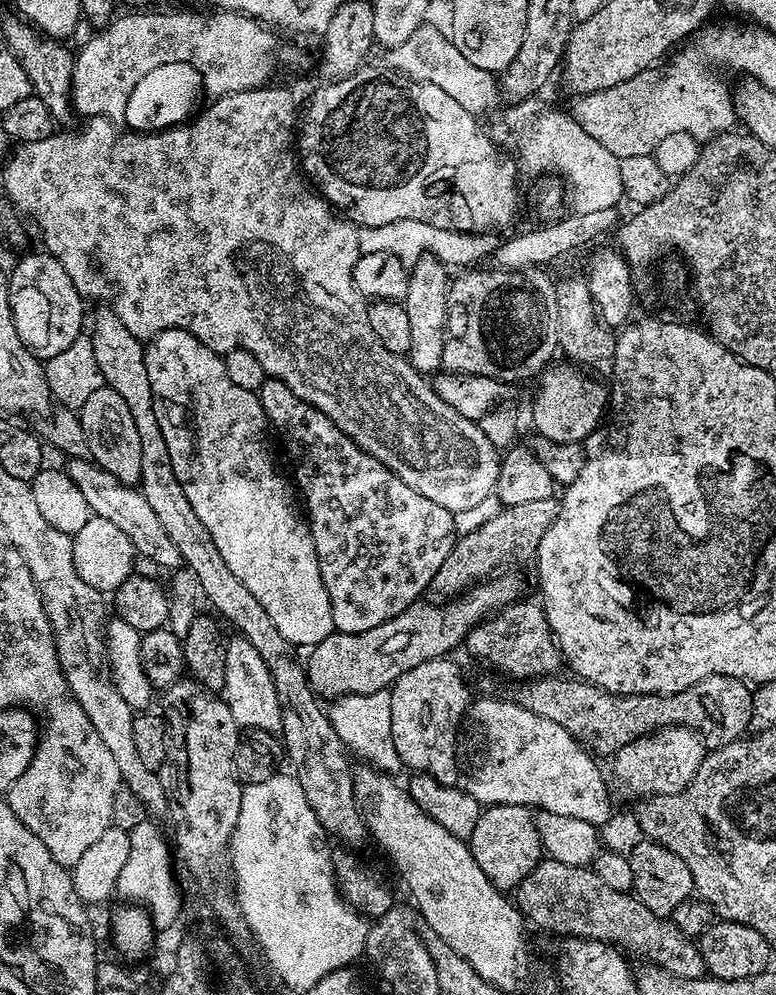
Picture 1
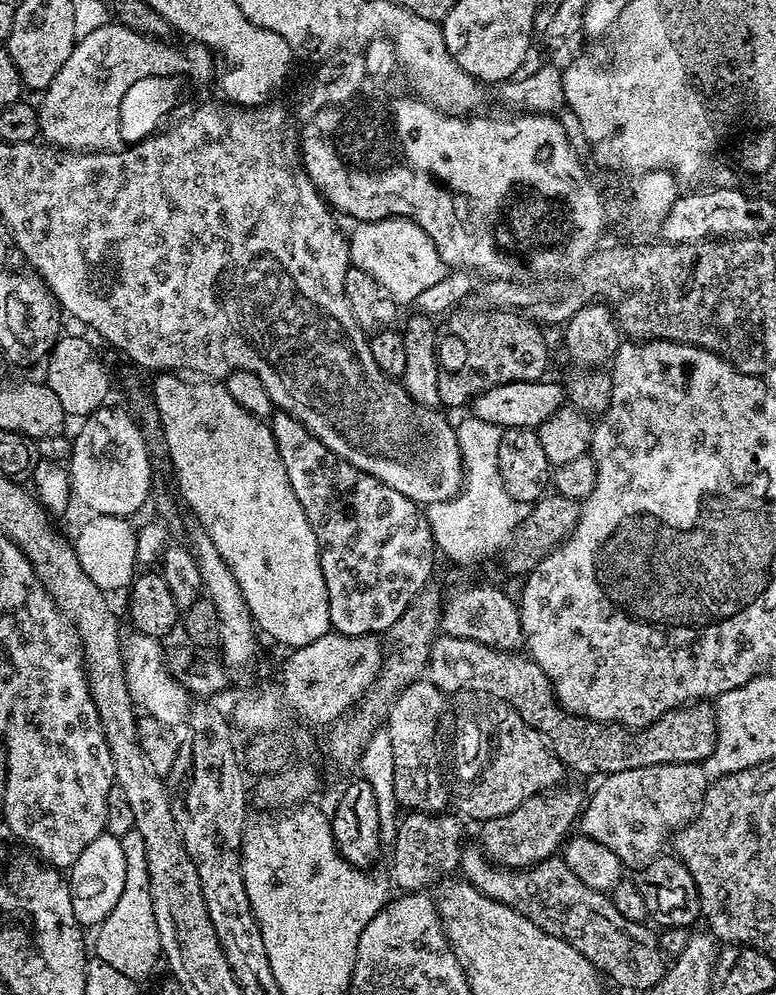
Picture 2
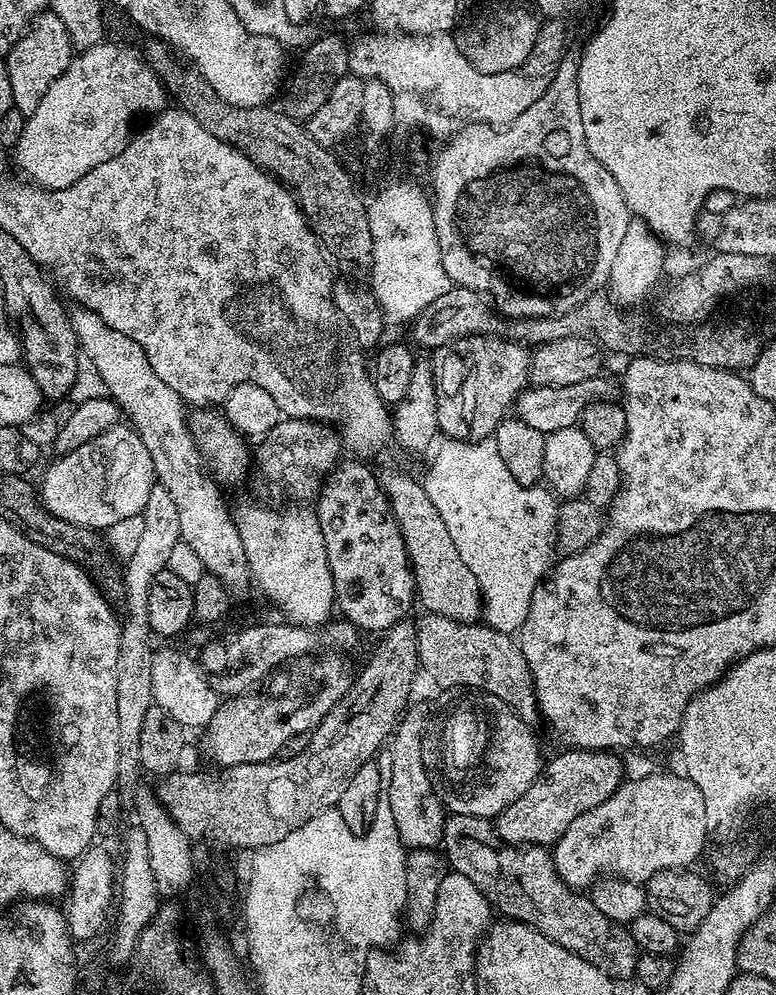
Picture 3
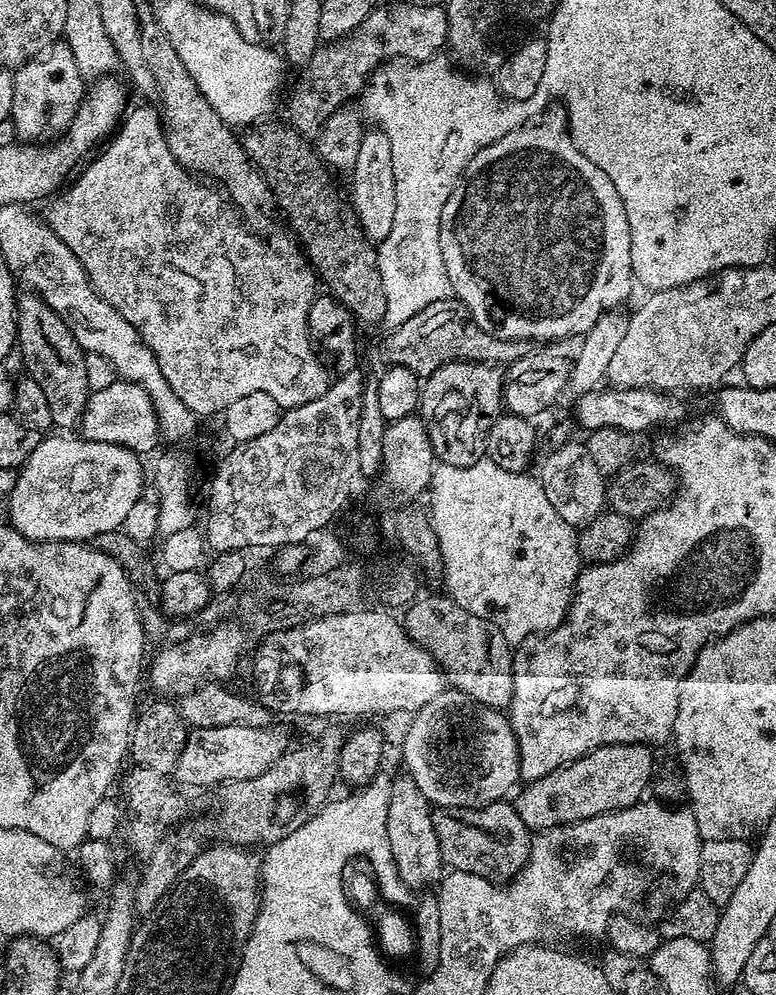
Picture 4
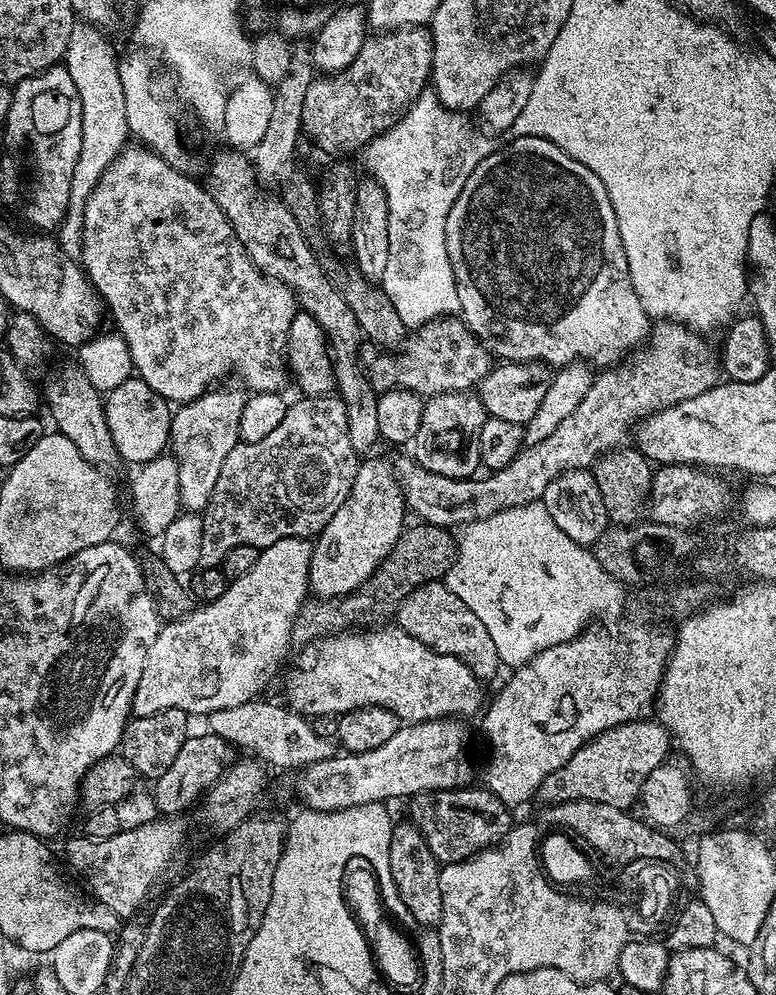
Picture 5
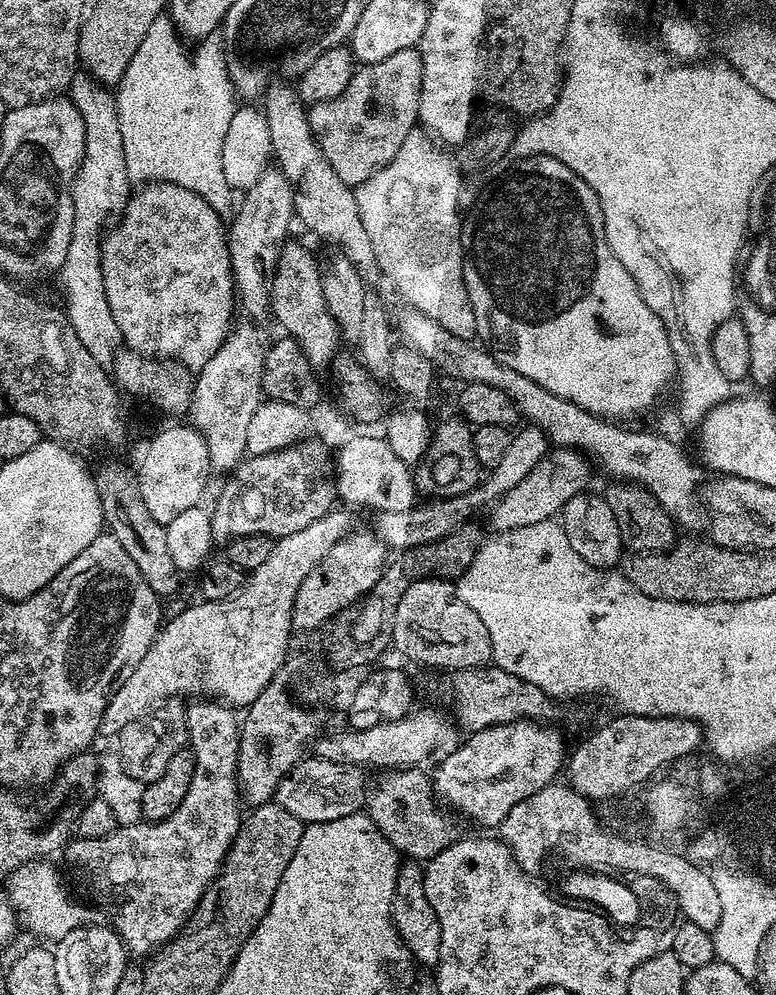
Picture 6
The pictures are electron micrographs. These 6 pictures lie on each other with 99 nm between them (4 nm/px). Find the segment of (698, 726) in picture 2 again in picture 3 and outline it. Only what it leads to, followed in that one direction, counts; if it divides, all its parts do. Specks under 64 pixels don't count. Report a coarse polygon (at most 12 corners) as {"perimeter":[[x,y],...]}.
{"perimeter":[[433,612],[416,649],[440,690],[501,700],[541,723],[530,666],[509,633]]}

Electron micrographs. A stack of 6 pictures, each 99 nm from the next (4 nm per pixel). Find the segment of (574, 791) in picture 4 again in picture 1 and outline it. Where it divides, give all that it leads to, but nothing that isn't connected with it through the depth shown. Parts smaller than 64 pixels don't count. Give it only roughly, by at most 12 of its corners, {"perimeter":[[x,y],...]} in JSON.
{"perimeter":[[489,804],[466,841],[499,892],[542,859],[533,809]]}

